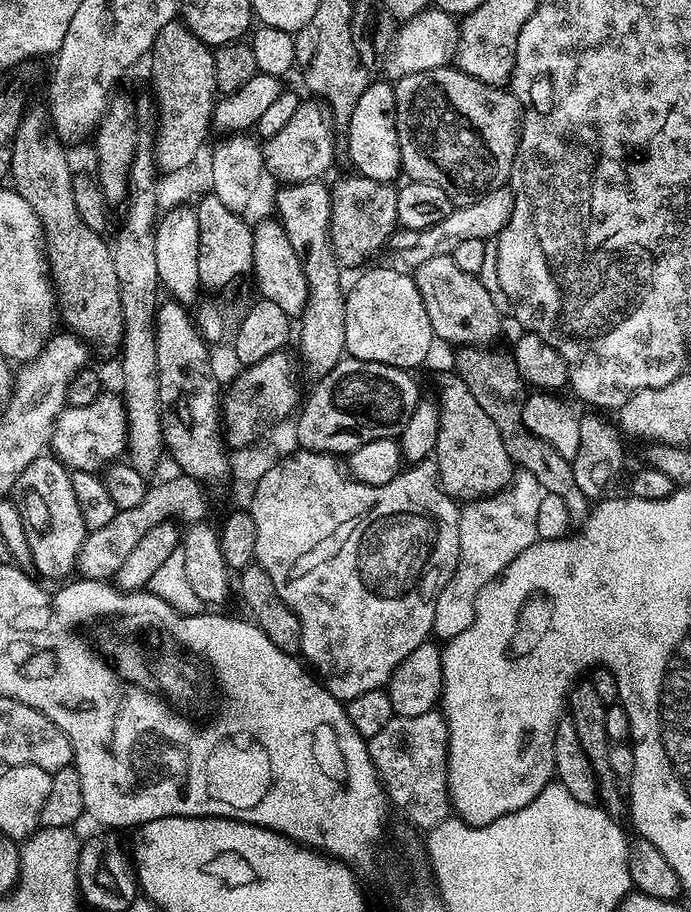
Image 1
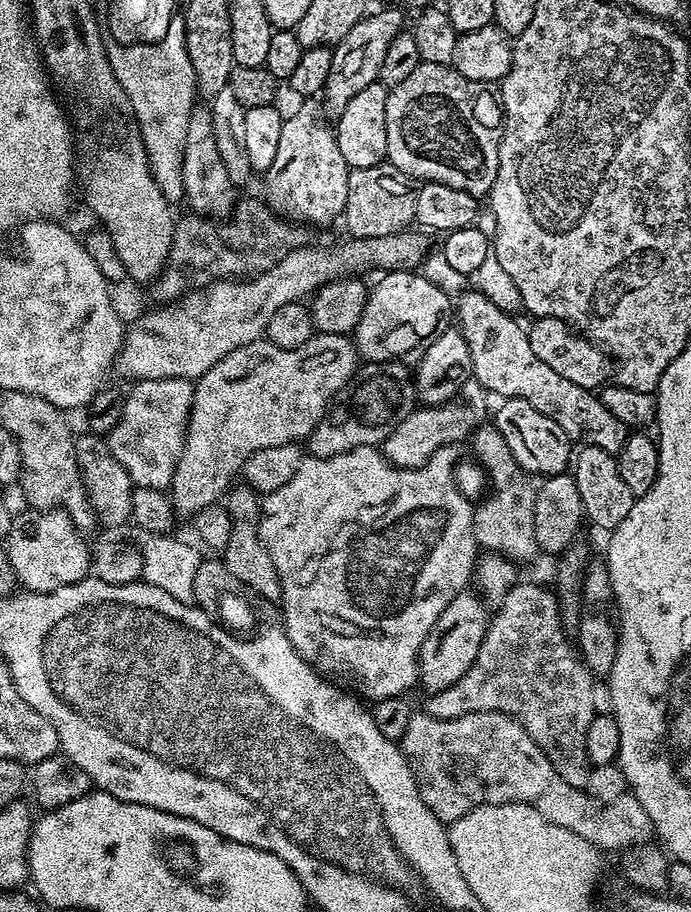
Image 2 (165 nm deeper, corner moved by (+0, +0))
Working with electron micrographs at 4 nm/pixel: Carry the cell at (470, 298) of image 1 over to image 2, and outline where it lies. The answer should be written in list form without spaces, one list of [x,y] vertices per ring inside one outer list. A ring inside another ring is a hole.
[[[468,290],[457,299],[458,330],[466,338],[470,348],[472,376],[485,391],[501,399],[524,400],[554,419],[573,443],[582,446],[598,446],[607,453],[616,455],[628,437],[627,423],[622,422],[605,406],[599,395],[591,389],[577,386],[555,373],[546,362],[539,361],[531,349],[527,329],[477,290]]]

